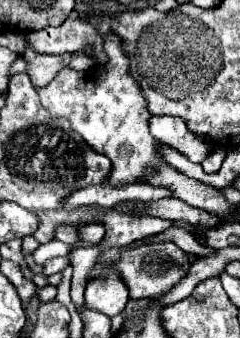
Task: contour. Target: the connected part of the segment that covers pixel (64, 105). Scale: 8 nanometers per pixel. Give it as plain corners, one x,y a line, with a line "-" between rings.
114,31
106,33
102,39
108,55
106,65
90,71
74,71
64,67
56,79
44,87
38,87
36,91
42,107
52,117
68,119
72,129
80,133
92,149
104,153
112,161
112,175
108,183
112,187
122,187
154,175
156,165
166,163
164,155
158,151
164,145
150,135
148,123
152,115
140,83
130,75
130,59
122,49
124,41

